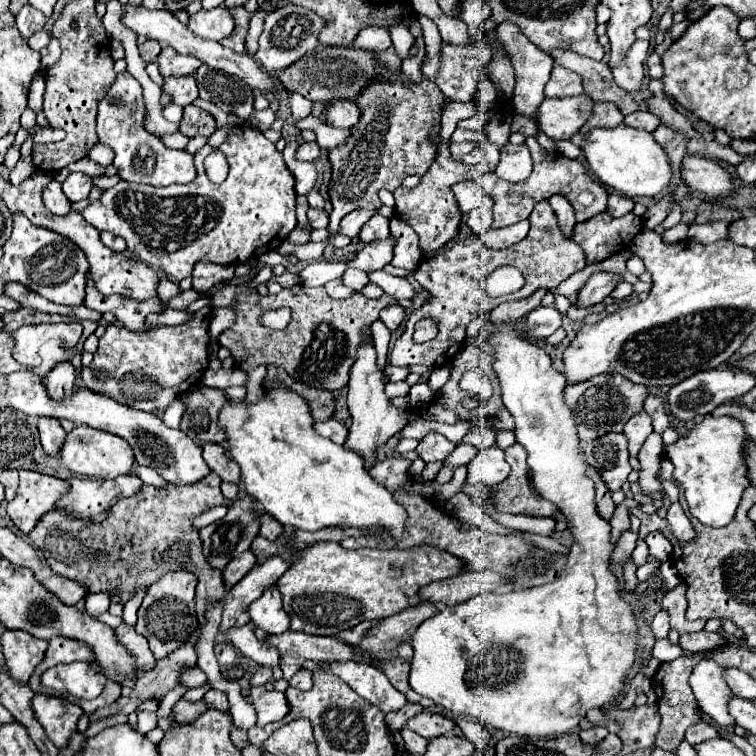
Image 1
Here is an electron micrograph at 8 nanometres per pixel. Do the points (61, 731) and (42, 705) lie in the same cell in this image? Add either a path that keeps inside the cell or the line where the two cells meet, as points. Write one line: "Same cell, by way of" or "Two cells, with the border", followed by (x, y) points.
Same cell, by way of (51, 722)

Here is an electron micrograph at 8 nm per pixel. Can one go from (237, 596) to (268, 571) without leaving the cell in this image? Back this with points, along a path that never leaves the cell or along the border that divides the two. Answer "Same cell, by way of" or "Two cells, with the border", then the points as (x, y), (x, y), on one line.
Same cell, by way of (252, 586)

